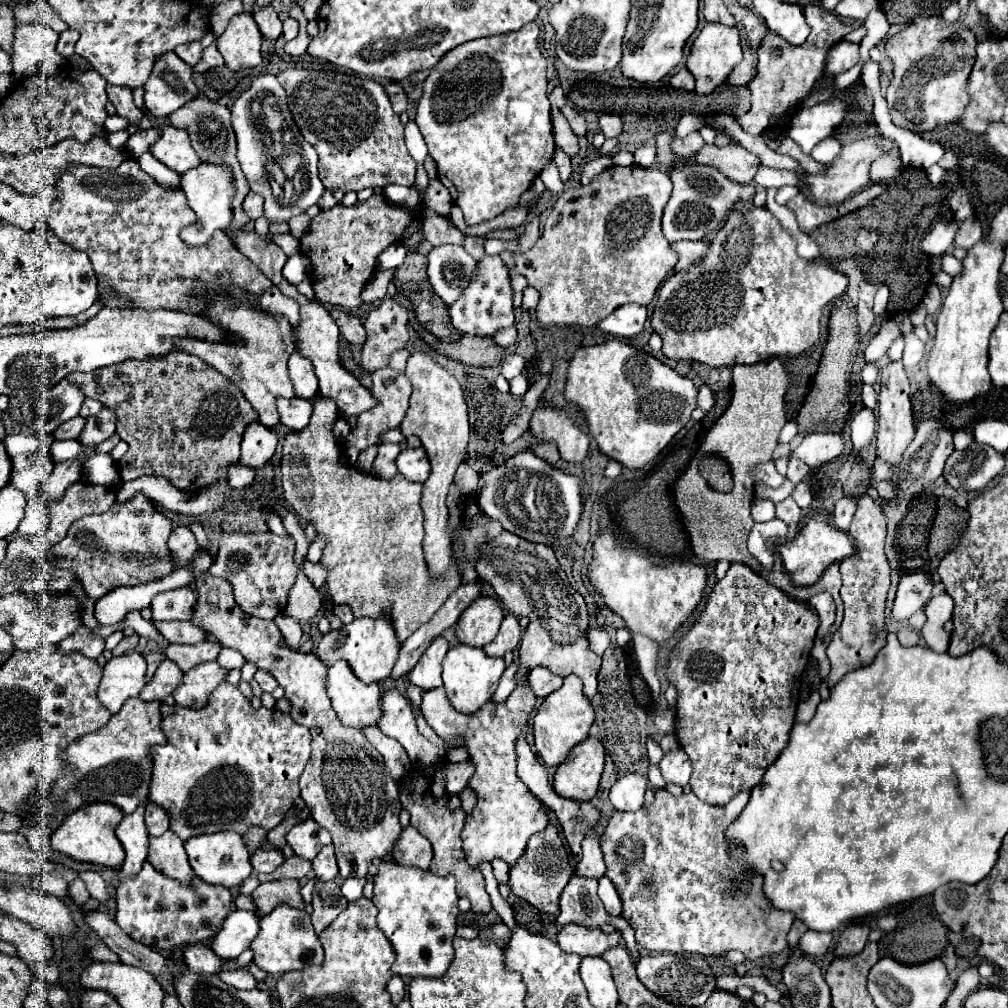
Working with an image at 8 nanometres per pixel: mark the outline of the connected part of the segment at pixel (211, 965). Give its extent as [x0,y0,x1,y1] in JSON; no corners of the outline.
[184,944,222,974]

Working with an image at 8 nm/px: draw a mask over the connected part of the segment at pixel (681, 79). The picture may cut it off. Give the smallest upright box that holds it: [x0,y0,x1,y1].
[670,68,694,92]

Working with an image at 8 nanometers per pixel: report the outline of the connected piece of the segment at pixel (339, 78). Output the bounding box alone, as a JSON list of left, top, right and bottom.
[278,68,416,192]

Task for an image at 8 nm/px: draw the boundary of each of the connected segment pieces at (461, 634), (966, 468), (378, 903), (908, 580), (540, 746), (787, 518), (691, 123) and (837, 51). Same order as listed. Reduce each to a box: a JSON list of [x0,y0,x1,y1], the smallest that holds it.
[[454,596,502,648],[944,442,1004,490],[374,862,458,978],[892,572,932,620],[534,676,594,766],[776,498,802,524],[676,114,704,138],[824,40,860,76]]

